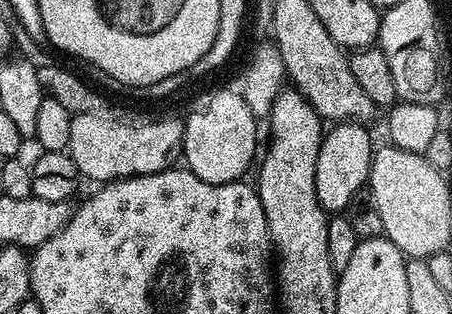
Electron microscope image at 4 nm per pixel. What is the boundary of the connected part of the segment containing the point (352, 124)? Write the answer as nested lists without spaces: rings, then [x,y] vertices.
[[[355,120],[342,121],[332,128],[321,138],[318,162],[315,163],[315,195],[326,214],[337,215],[348,210],[354,195],[366,188],[375,144],[372,135],[365,130],[366,126]]]

